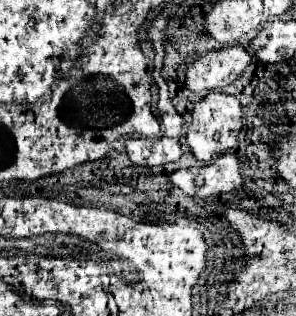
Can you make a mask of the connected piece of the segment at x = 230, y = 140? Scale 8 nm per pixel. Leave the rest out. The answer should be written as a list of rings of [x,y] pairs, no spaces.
[[[210,92],[192,108],[192,124],[186,130],[186,144],[196,160],[210,162],[218,154],[224,154],[238,144],[240,128],[242,128],[242,106],[238,98],[222,92]]]

